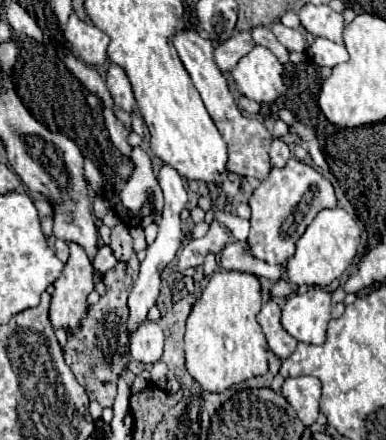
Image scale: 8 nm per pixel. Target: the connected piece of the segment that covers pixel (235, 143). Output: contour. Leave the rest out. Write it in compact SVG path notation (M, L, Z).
M182 29L174 35L174 47L188 71L188 75L192 77L194 87L198 89L198 93L202 95L202 101L212 117L212 121L216 123L216 127L220 129L224 141L228 143L228 171L234 171L238 175L244 177L258 177L258 179L266 179L270 173L270 157L268 157L268 149L272 143L272 135L268 133L268 129L255 119L246 119L240 109L234 103L234 97L228 91L228 83L226 77L220 73L220 69L214 63L212 57L212 43L208 39L202 39L196 31L192 29Z

